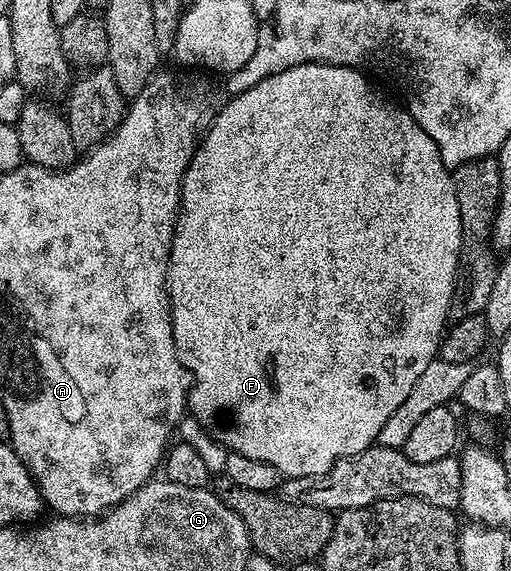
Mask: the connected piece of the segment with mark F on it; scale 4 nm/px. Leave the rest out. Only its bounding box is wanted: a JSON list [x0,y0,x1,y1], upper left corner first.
[169,64,461,477]

